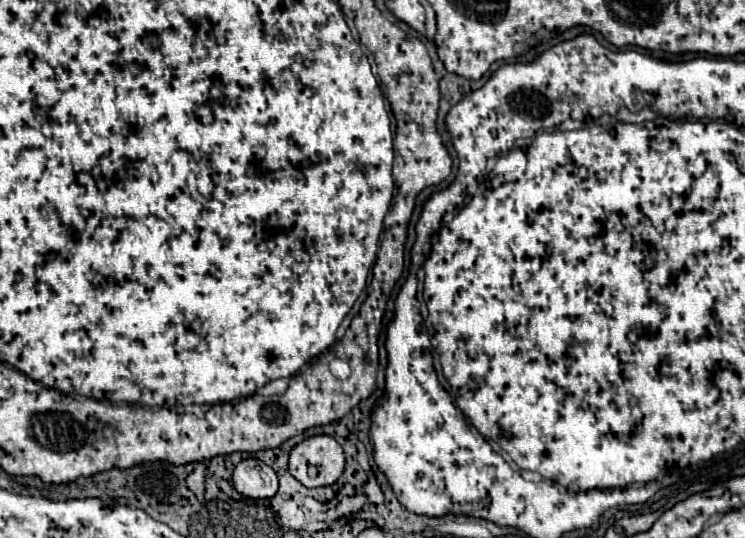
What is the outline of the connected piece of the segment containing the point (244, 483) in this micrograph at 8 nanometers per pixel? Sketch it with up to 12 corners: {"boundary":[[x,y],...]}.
{"boundary":[[254,458],[234,468],[232,484],[248,498],[272,498],[276,472]]}

